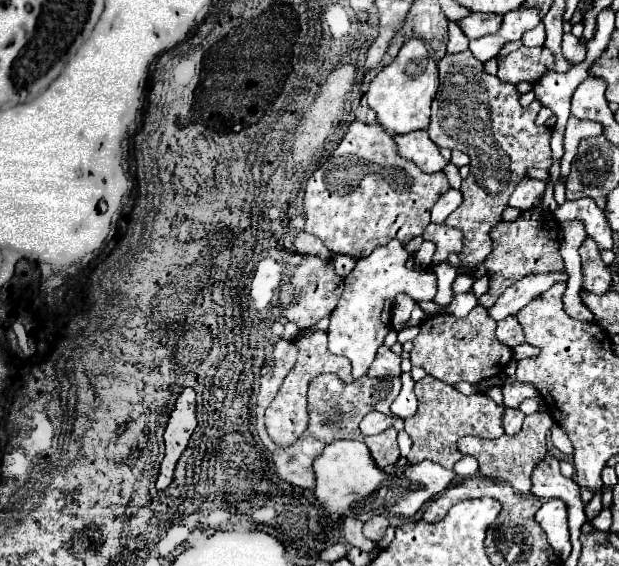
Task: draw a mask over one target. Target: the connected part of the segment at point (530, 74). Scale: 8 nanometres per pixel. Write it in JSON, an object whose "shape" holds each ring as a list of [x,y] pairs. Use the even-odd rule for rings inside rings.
{"shape":[[[520,47],[506,57],[498,57],[498,73],[500,81],[518,85],[522,81],[536,83],[544,73],[552,69],[552,53],[546,47]]]}

